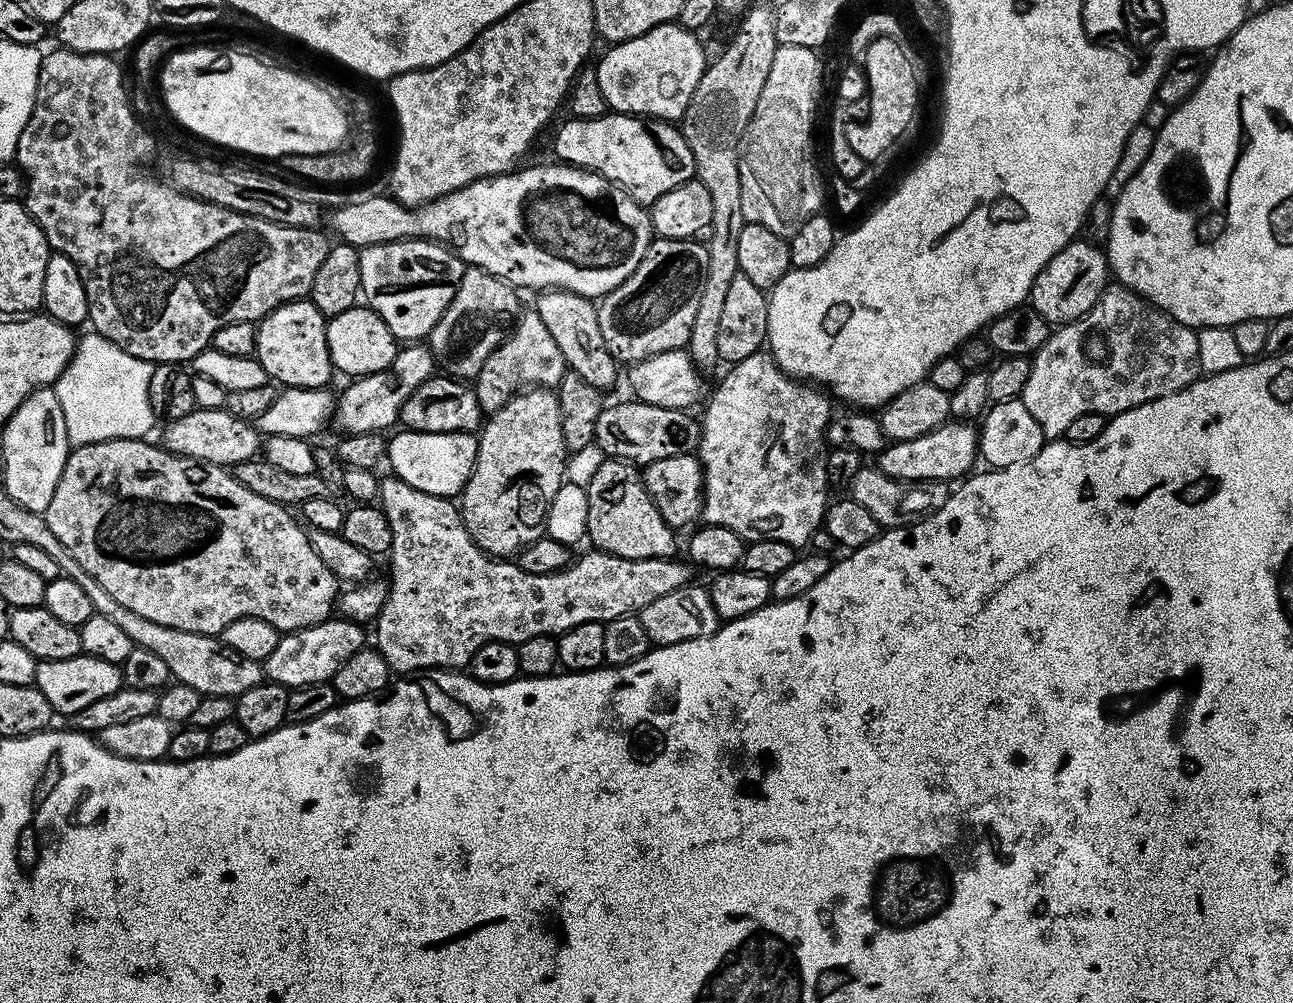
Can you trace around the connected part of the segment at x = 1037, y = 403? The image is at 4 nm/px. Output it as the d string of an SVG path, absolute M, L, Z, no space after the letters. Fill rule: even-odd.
M1119 282L1109 283L1085 316L1059 325L1031 361L1030 378L1026 378L1026 386L1018 398L1030 410L1034 422L1042 426L1048 442L1061 439L1070 422L1082 414L1097 412L1111 418L1166 394L1174 394L1201 375L1197 333Z

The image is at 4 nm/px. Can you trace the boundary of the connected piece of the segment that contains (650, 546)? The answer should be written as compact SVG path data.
M601 459L601 464L586 481L589 500L587 539L598 552L614 554L618 558L673 559L677 533L658 514L658 506L650 498L644 485L641 469L627 460Z

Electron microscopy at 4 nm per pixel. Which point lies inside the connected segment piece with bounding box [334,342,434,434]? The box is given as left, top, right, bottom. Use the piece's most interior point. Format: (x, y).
(372, 403)

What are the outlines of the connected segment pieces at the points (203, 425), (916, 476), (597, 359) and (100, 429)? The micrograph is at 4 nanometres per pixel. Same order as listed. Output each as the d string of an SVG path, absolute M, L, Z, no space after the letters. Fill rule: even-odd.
M227 407L214 410L197 408L195 412L186 414L186 418L167 421L163 428L162 444L168 451L211 464L231 466L238 462L255 460L262 452L262 437L255 423L234 418L234 414L230 414Z
M949 422L938 426L930 434L889 443L875 457L875 467L901 482L959 481L973 471L972 463L978 460L978 432L972 427L968 422Z
M553 288L544 290L539 293L540 296L534 304L534 310L538 314L538 318L542 318L546 330L550 330L550 334L554 337L554 342L558 346L558 350L562 350L562 358L566 365L567 371L578 374L586 382L590 382L590 386L601 390L609 390L616 384L616 379L621 379L622 368L614 357L610 354L610 350L606 350L606 342L602 338L602 330L598 326L598 307L589 297L582 294L574 294L566 292L562 288Z
M95 330L89 336L80 336L78 347L72 360L64 368L64 373L56 379L55 390L58 406L62 406L62 418L66 418L66 434L72 446L106 442L107 440L142 440L157 423L156 415L150 406L150 374L153 365L142 358L134 358L134 354L126 354L114 342L105 336L99 336Z

